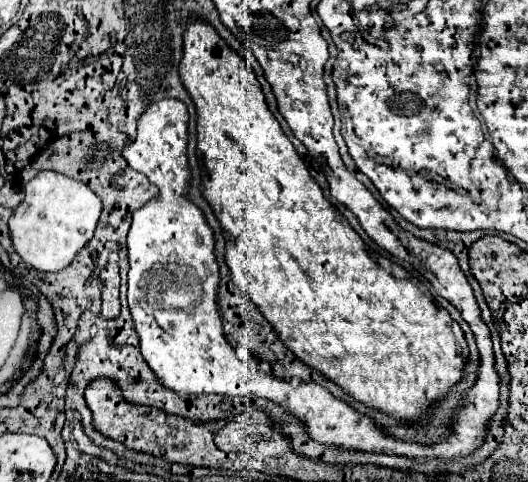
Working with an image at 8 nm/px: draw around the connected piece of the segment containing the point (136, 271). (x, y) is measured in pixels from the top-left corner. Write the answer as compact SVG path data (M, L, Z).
M164 98L158 102L148 104L148 108L138 118L138 132L136 138L122 148L122 158L128 162L130 168L142 172L148 176L152 184L158 186L160 196L156 202L146 204L132 216L132 226L128 232L128 260L130 260L130 272L128 272L128 306L136 324L136 332L140 336L140 350L144 360L148 362L150 370L154 372L156 380L176 392L178 396L192 400L200 394L220 394L220 396L256 396L270 400L292 416L300 420L306 434L322 444L322 446L334 446L338 450L356 450L356 452L386 452L386 454L398 454L398 456L418 456L426 458L426 452L430 452L430 446L418 444L418 442L398 442L394 438L384 436L374 424L366 418L356 414L346 402L334 398L326 388L316 384L300 384L298 388L292 388L288 382L278 380L272 374L262 374L258 370L258 360L250 358L250 362L242 362L234 348L226 342L222 332L222 318L216 310L216 288L220 282L218 276L218 264L214 260L214 238L212 230L204 220L204 214L186 200L186 188L188 188L188 160L186 160L186 144L188 144L188 112L186 106L180 100Z

